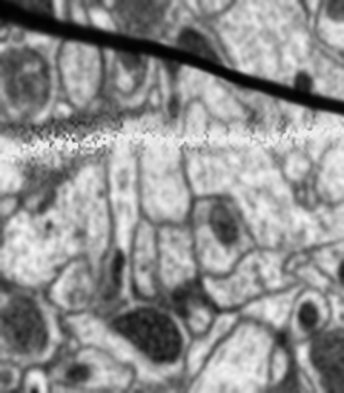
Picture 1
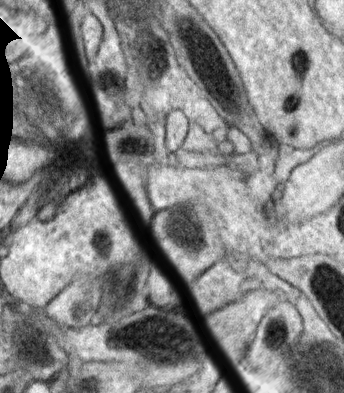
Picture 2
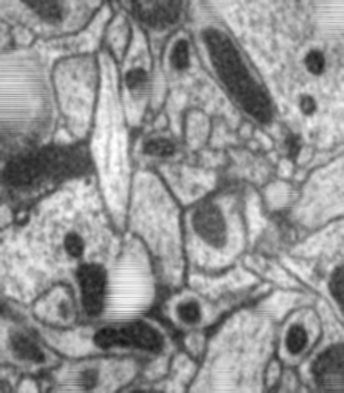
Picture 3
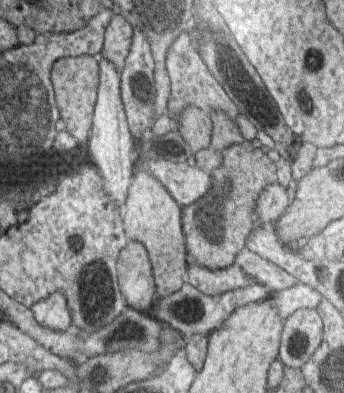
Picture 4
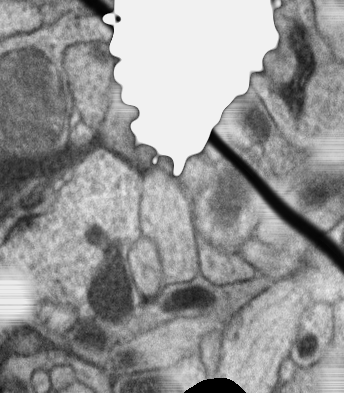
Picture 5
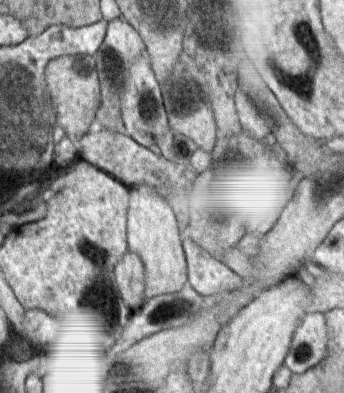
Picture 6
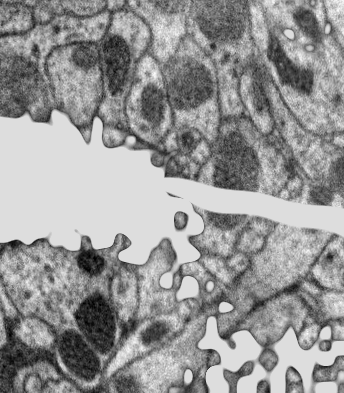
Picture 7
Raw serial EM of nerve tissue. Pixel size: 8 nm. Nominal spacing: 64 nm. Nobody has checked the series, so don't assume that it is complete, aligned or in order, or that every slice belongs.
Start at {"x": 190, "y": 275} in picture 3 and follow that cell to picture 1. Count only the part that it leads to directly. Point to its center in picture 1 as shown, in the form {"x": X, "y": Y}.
{"x": 259, "y": 272}

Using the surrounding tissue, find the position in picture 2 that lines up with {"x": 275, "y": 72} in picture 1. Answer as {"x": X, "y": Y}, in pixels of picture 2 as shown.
{"x": 272, "y": 50}

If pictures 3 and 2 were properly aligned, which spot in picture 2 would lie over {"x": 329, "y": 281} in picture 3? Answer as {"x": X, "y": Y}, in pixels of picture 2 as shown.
{"x": 312, "y": 279}

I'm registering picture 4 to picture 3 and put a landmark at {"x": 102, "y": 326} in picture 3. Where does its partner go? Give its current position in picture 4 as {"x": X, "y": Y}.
{"x": 102, "y": 326}

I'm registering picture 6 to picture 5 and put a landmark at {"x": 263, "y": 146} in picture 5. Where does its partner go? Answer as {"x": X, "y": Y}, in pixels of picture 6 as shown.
{"x": 274, "y": 136}

